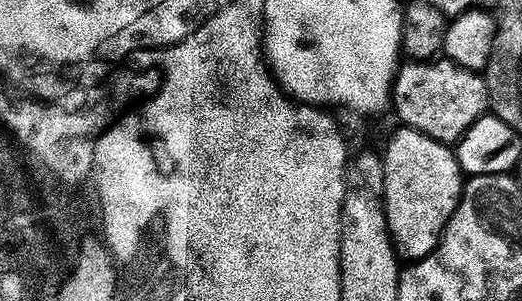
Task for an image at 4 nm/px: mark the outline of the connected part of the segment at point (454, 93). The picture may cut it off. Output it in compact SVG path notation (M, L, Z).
M447 57L435 61L405 62L392 80L390 103L393 108L396 106L396 115L403 126L412 127L423 135L449 145L455 144L489 106L483 74L467 71Z

